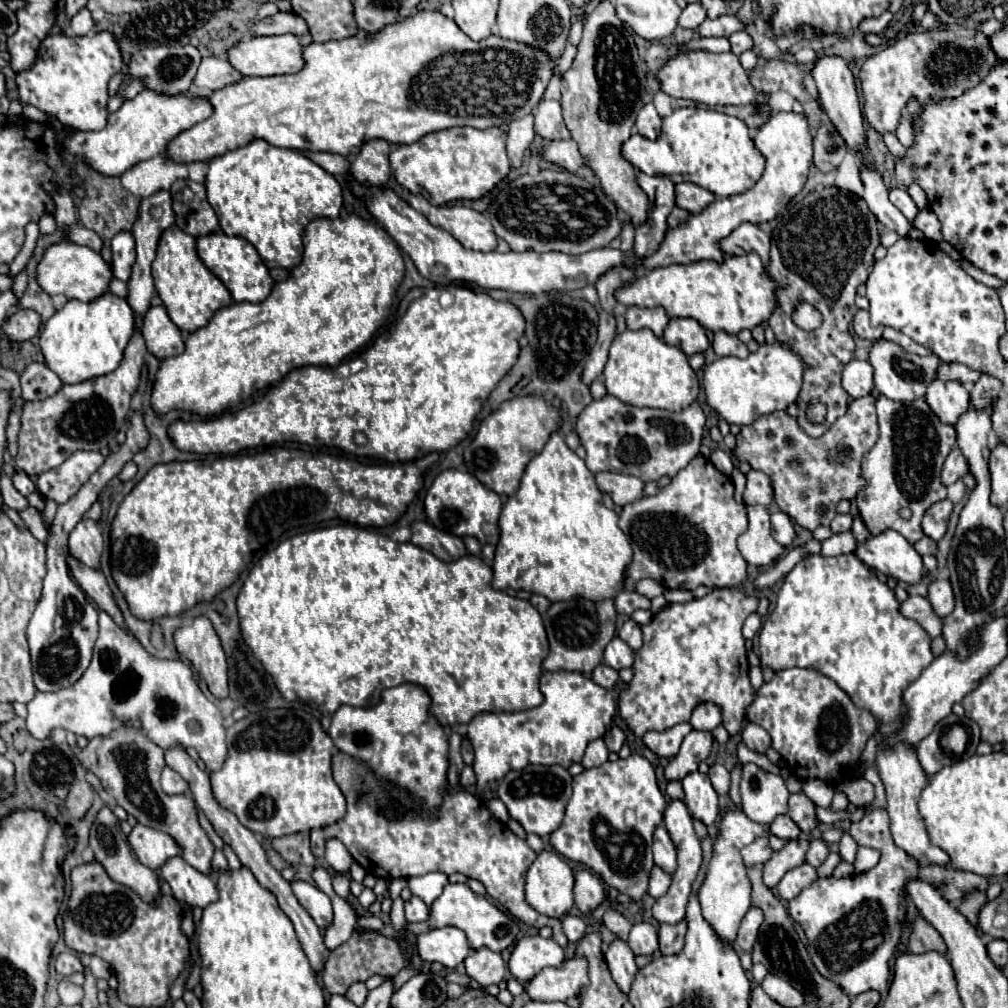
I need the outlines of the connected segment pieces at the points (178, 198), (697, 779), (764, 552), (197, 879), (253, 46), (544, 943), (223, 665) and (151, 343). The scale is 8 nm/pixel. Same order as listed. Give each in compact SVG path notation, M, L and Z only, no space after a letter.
M177 180L171 186L175 226L191 236L205 236L209 232L219 232L217 216L207 202L205 186L193 180Z
M693 772L685 776L683 792L685 792L685 804L693 818L701 820L705 826L713 826L719 816L719 796L713 790L707 774Z
M749 506L749 528L737 540L737 546L743 558L757 568L771 566L783 554L783 546L777 544L771 536L769 512L761 506Z
M179 856L171 858L161 868L161 878L171 886L173 896L181 902L187 902L189 906L207 908L209 904L219 900L215 880L197 872Z
M283 34L283 36L251 36L239 40L237 44L227 48L229 64L243 76L275 76L275 74L297 74L303 68L301 46L297 36Z
M541 936L521 938L511 952L509 972L519 982L529 982L547 966L563 964L563 948L553 940L545 940Z
M199 616L189 626L177 628L175 634L173 634L173 642L175 642L177 654L181 658L185 658L185 660L191 662L191 666L195 668L195 672L207 684L209 692L215 698L227 698L227 694L229 694L229 690L227 690L227 660L225 660L225 652L221 648L219 636L217 636L211 620L205 618L205 616Z
M153 306L147 310L143 320L143 338L147 350L159 360L179 356L185 350L181 330L171 322L165 306Z

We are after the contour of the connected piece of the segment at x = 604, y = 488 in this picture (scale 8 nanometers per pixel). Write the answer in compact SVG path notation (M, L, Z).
M597 472L595 482L599 490L613 496L613 502L619 506L643 498L643 482L637 476L617 472Z

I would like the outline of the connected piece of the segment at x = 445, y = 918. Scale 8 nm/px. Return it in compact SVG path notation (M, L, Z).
M447 884L443 888L443 894L429 908L429 926L431 928L443 928L443 926L461 928L467 934L467 942L473 950L489 948L493 952L501 952L501 950L513 946L515 938L519 934L519 926L511 916L501 912L485 896L473 894L467 884Z

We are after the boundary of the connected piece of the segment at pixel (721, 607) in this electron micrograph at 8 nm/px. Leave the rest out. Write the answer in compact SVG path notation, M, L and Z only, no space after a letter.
M715 588L703 598L693 598L687 604L667 604L653 616L649 624L643 624L643 648L635 654L633 680L619 694L619 714L635 736L643 736L649 730L669 730L681 722L687 722L693 708L703 702L711 702L721 708L723 726L729 736L737 736L743 728L745 710L755 700L755 690L749 682L745 638L741 634L743 622L757 610L757 596L747 596L737 588Z

